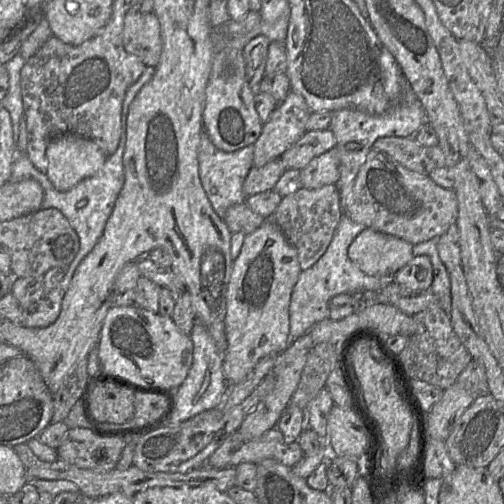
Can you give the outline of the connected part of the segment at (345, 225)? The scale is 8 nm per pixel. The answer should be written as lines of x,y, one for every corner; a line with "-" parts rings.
342,211
340,222
332,241
318,262
302,271
291,294
289,307
290,343
309,332
313,325
329,319
329,301
339,294
361,294
365,291
380,291
393,283
393,277
374,277
361,271
348,256
348,249
366,227
352,221

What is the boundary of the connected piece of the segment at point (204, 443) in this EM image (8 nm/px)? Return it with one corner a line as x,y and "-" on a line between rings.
269,372
241,404
228,411
219,411
216,408
205,410
186,421
157,427
144,436
138,436
132,464
149,472
188,472
206,465
209,456
228,436
238,430
246,415
254,411
274,387
275,377

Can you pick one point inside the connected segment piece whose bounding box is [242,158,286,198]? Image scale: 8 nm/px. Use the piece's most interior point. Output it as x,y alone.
261,179

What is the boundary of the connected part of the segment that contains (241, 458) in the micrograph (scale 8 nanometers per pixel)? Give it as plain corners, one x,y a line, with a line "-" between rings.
273,427
257,439
244,442
231,456
229,466
236,467
245,462
259,463
272,458
292,467
302,457
303,451
297,441
287,443
281,431

